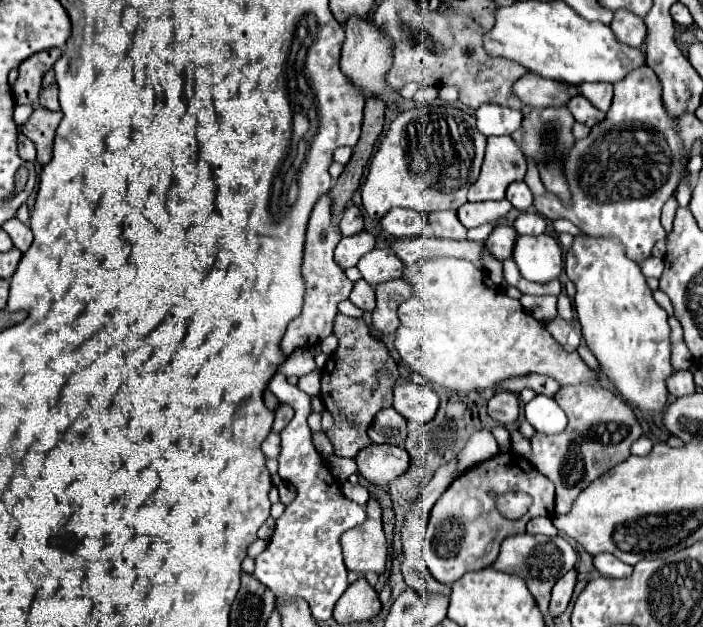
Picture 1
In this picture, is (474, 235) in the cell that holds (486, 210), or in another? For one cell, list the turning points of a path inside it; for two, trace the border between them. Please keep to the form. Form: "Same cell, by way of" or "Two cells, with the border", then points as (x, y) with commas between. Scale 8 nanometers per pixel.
Two cells, with the border (468, 230), (480, 227), (481, 225), (490, 222), (500, 222)

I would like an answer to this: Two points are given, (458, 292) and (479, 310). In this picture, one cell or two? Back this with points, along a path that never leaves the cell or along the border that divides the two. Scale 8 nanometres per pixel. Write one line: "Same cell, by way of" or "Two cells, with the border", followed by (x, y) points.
Same cell, by way of (468, 304)

